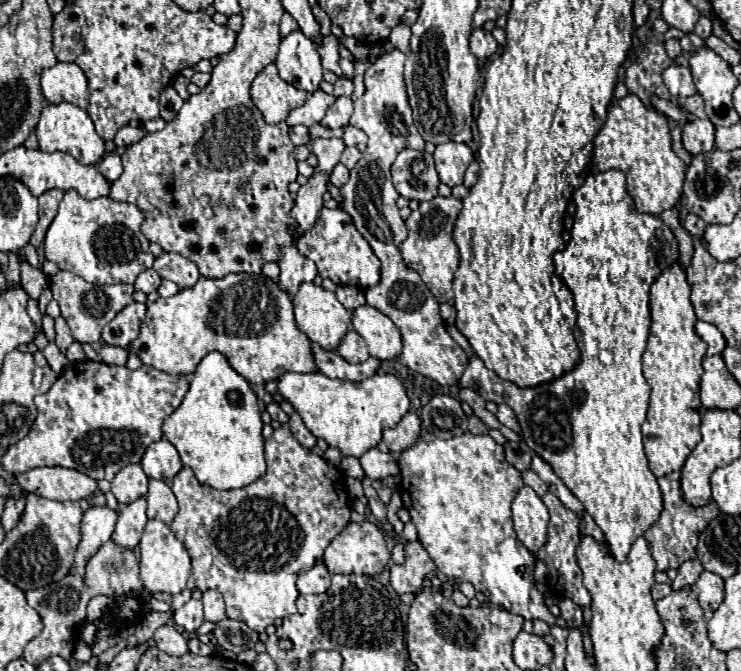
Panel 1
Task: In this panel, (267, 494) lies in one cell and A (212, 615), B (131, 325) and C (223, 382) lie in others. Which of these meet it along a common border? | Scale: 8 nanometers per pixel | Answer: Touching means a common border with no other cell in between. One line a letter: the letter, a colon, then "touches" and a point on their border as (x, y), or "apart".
A: touches (221, 596)
B: apart
C: touches (230, 488)

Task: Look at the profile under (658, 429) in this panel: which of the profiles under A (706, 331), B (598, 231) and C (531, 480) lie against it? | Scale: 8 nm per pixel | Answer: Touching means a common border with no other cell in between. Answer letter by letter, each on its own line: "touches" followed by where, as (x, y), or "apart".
A: touches (701, 337)
B: touches (643, 373)
C: apart

